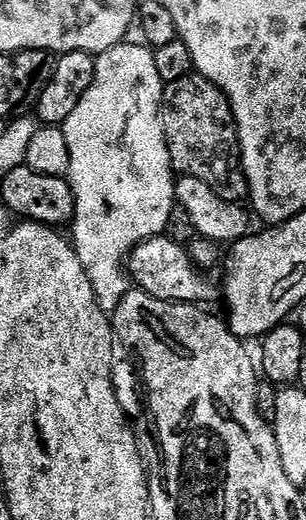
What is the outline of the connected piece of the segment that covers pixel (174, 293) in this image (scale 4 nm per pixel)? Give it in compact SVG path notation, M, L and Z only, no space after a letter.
M167 236L152 237L136 245L127 258L127 272L130 282L140 292L150 293L160 301L174 301L177 305L200 306L201 301L213 297L213 285L206 274L193 264L186 246L172 241Z

